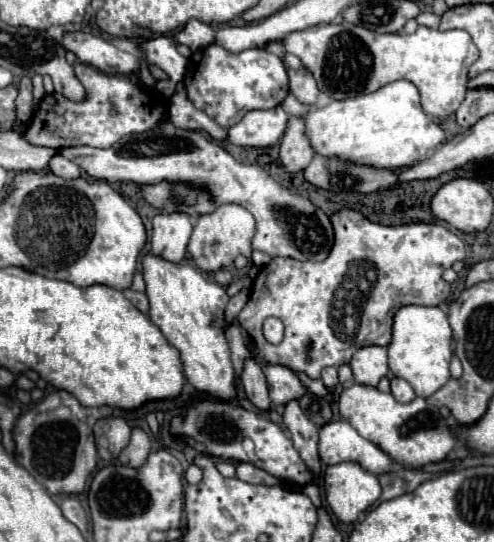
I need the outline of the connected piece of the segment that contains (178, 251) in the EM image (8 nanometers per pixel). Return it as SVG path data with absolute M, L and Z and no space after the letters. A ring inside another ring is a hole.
M183 212L157 214L153 218L151 252L169 262L181 262L187 252L191 230L193 222L189 216L183 216Z

